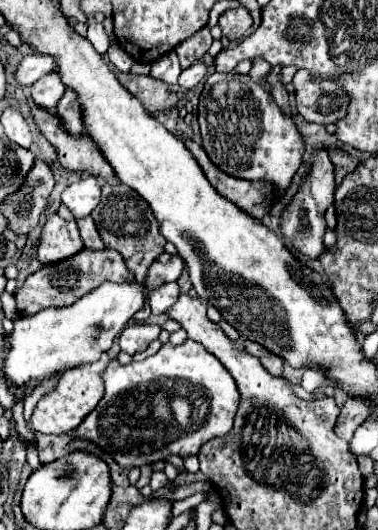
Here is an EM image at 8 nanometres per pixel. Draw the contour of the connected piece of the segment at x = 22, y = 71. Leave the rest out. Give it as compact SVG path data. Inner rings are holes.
M32 52L32 54L24 56L24 60L20 62L20 66L16 70L16 80L22 86L32 86L38 78L52 72L54 68L56 68L56 62L54 62L54 58L50 54Z

